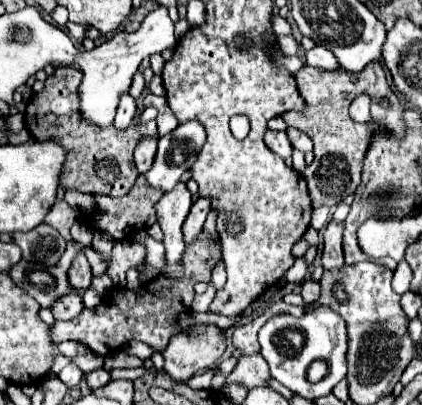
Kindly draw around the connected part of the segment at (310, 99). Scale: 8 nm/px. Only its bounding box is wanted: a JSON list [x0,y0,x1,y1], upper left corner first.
[282,63,406,207]

